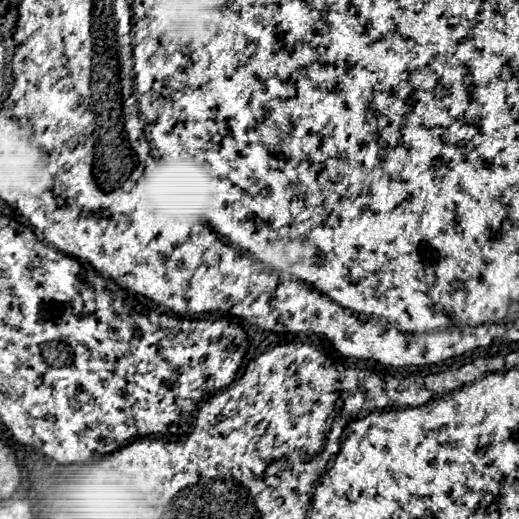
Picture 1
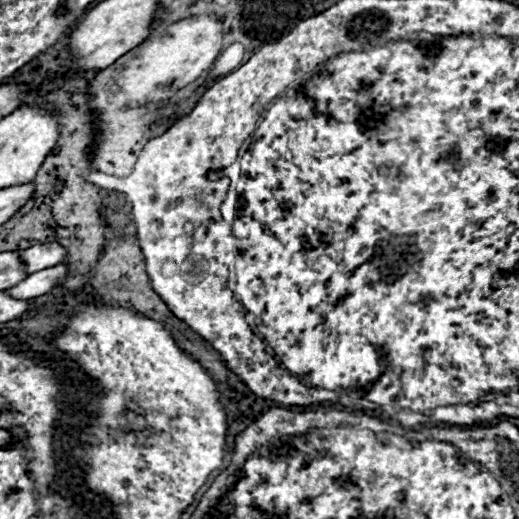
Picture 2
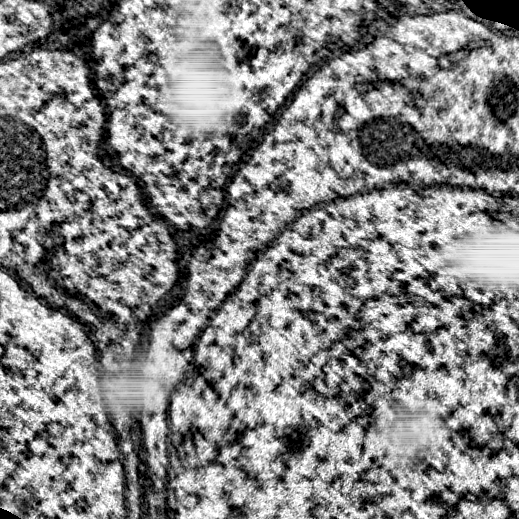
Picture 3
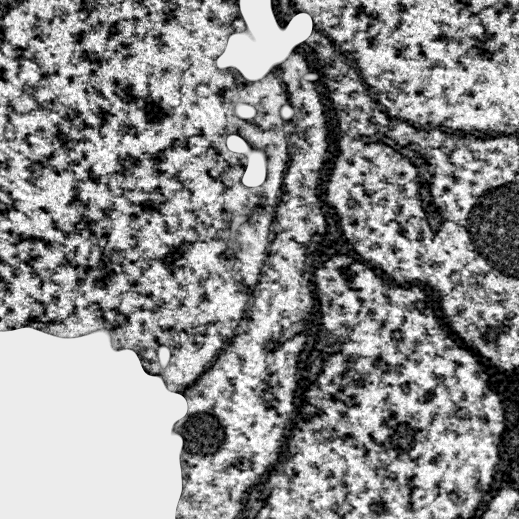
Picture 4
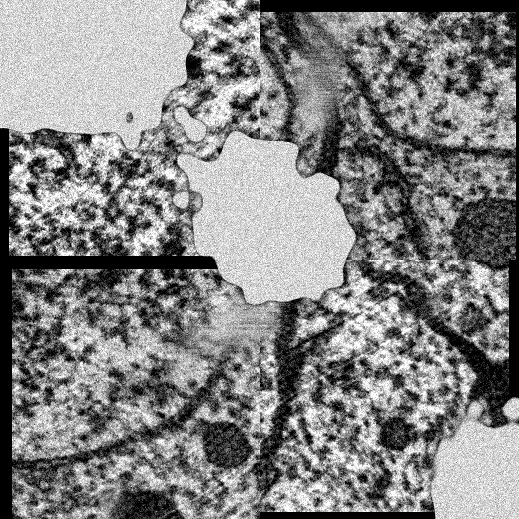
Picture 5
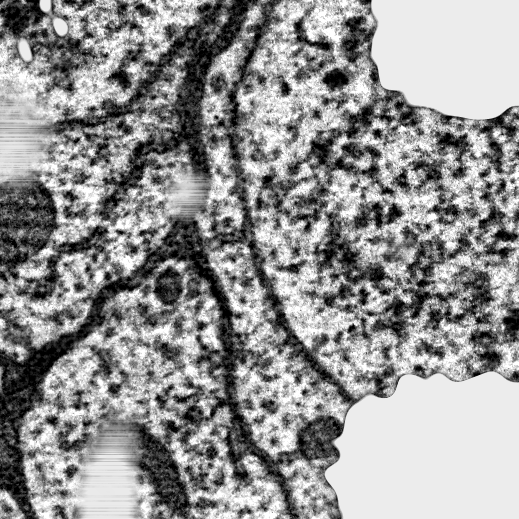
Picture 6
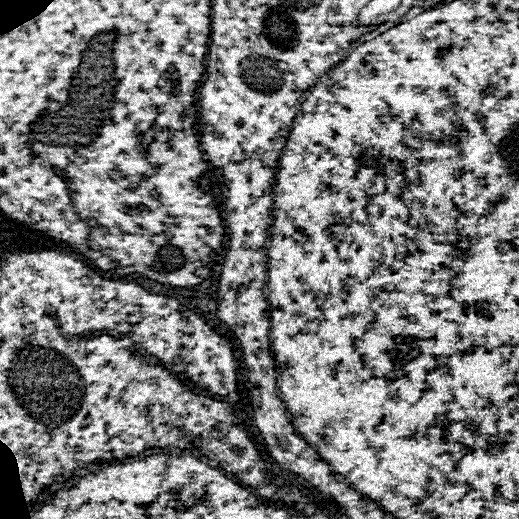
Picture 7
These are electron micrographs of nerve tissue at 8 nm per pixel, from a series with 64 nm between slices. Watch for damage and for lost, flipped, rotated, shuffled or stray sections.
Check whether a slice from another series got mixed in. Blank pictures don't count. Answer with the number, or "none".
2

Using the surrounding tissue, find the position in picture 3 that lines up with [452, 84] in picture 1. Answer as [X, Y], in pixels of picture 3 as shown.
[397, 479]

